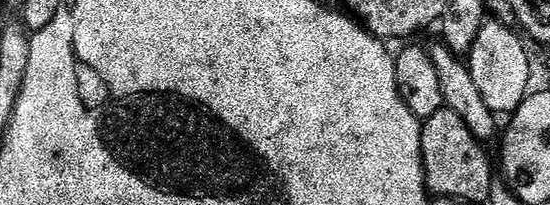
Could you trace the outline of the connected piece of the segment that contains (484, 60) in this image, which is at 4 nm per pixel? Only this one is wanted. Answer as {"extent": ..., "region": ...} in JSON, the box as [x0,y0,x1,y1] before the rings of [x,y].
{"extent":[468,20,532,115],"region":[[[487,20],[468,56],[472,79],[483,94],[488,107],[497,115],[513,114],[531,90],[532,67],[524,47],[525,42],[516,31],[512,32],[508,26],[510,25],[501,20]]]}

